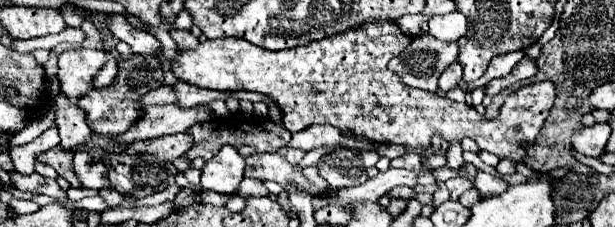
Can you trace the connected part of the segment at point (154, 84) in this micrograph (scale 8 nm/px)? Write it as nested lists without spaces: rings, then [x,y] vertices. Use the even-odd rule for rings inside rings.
[[[136,53],[130,57],[120,57],[116,81],[108,87],[90,89],[90,93],[86,93],[86,97],[80,97],[76,105],[86,111],[88,125],[92,131],[102,135],[122,135],[126,133],[126,129],[130,129],[130,125],[134,125],[134,121],[138,121],[138,117],[142,117],[140,101],[148,91],[158,89],[162,85],[162,75],[164,75],[164,63],[154,55]]]

